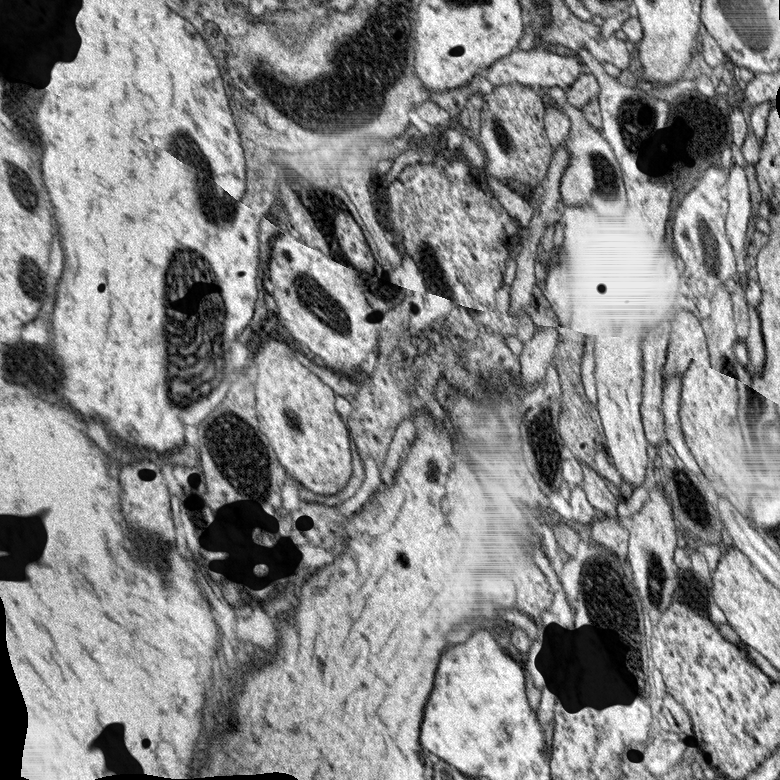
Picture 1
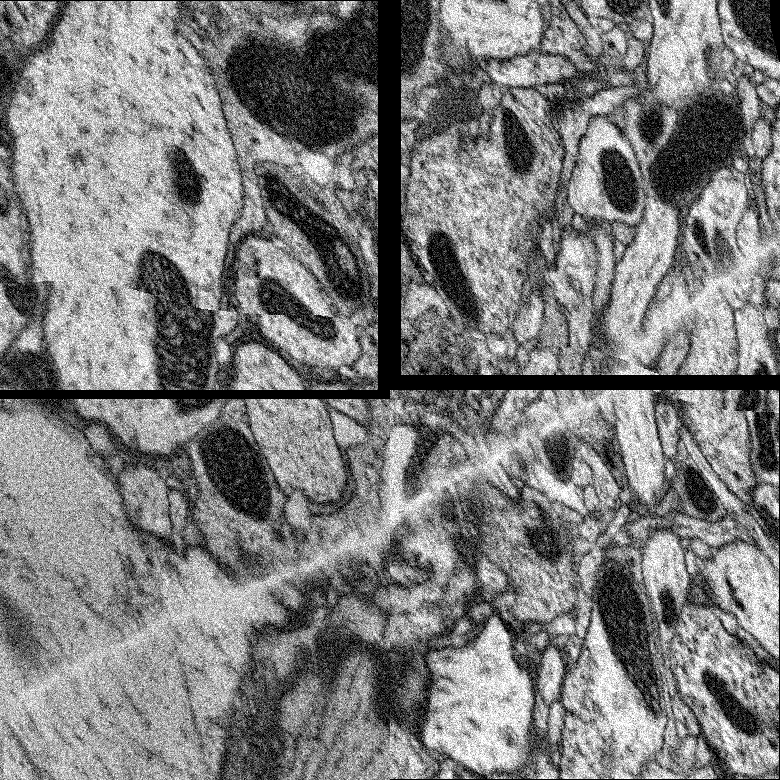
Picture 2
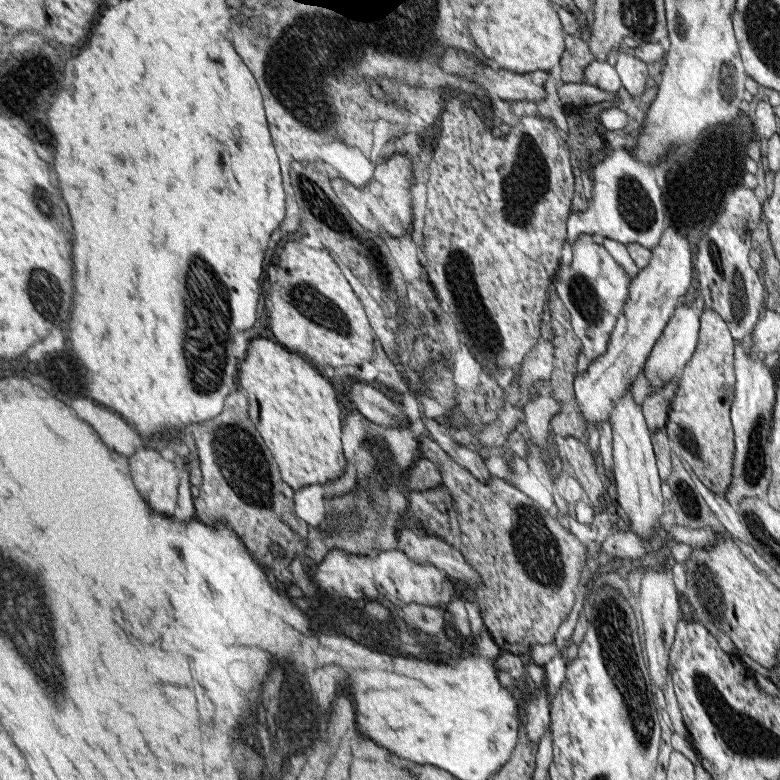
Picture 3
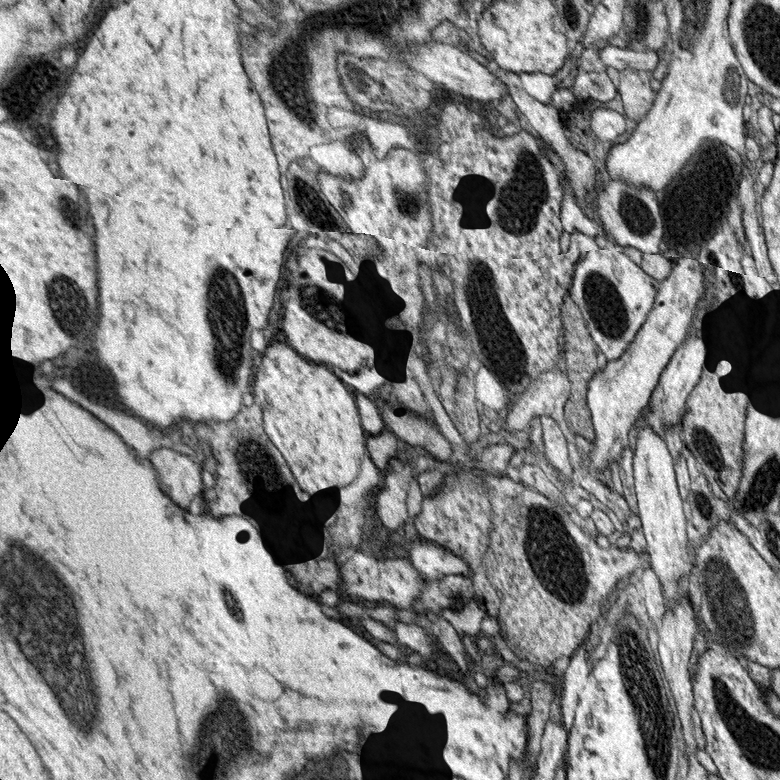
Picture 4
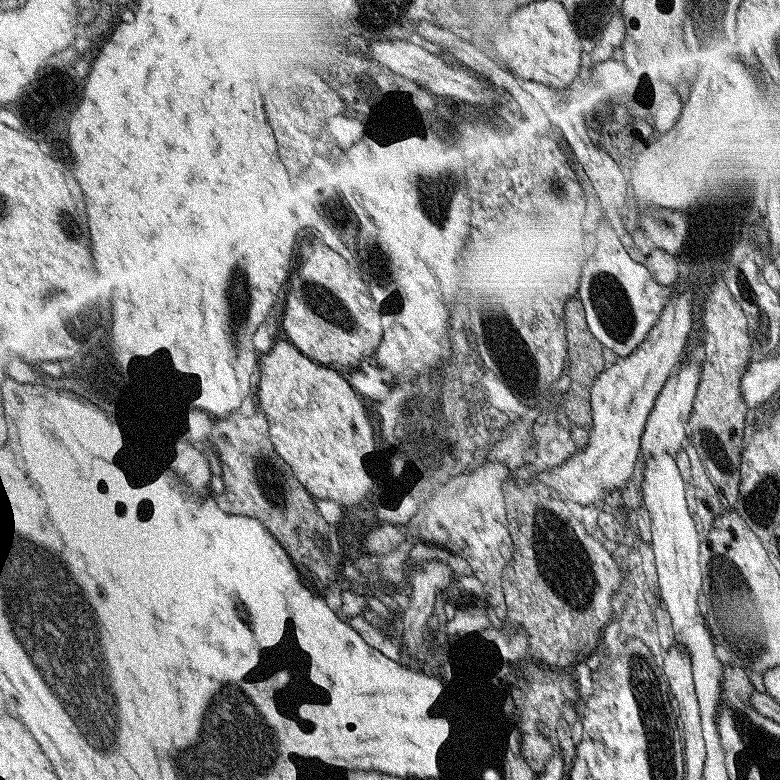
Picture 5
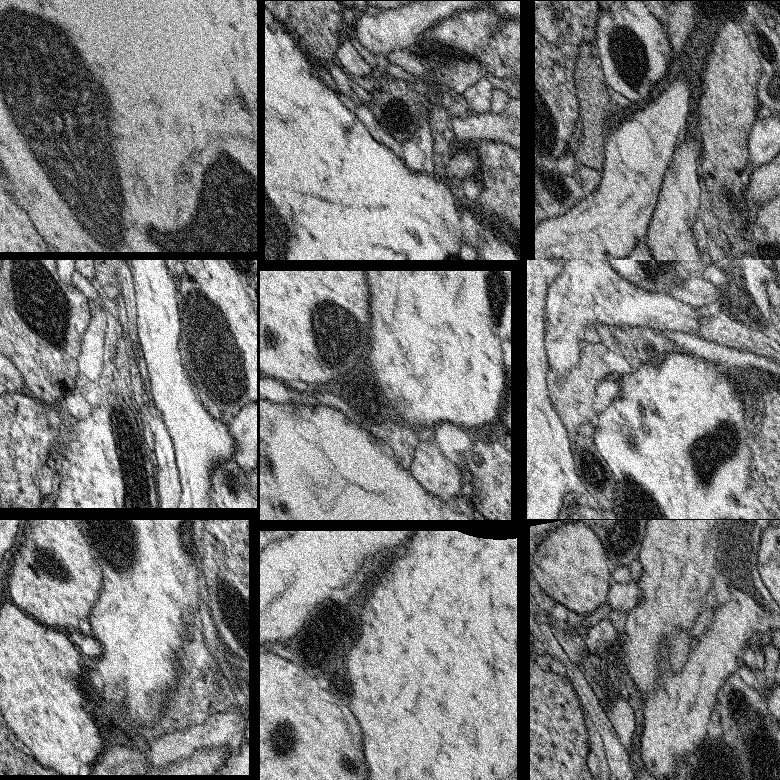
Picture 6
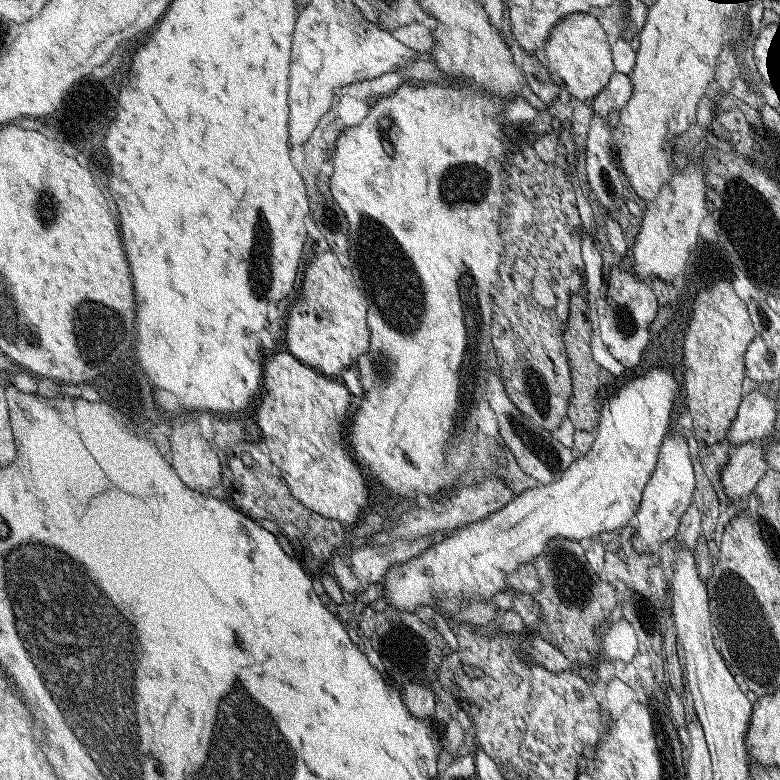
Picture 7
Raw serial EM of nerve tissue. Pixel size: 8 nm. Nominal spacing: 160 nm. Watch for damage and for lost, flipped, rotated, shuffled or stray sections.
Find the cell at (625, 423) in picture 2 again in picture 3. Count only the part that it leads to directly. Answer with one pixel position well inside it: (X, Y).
(638, 486)

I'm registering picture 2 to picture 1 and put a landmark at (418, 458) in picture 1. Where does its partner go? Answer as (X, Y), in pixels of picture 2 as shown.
(406, 458)

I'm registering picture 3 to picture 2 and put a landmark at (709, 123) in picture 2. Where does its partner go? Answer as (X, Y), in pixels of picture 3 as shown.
(716, 135)

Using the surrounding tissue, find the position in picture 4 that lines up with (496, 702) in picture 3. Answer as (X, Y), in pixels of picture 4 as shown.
(505, 703)

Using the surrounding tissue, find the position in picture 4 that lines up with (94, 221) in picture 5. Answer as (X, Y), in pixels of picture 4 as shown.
(111, 219)

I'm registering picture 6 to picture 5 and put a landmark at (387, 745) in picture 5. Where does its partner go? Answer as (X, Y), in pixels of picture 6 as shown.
(384, 228)

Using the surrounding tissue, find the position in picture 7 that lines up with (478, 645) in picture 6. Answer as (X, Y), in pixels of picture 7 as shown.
(222, 114)

